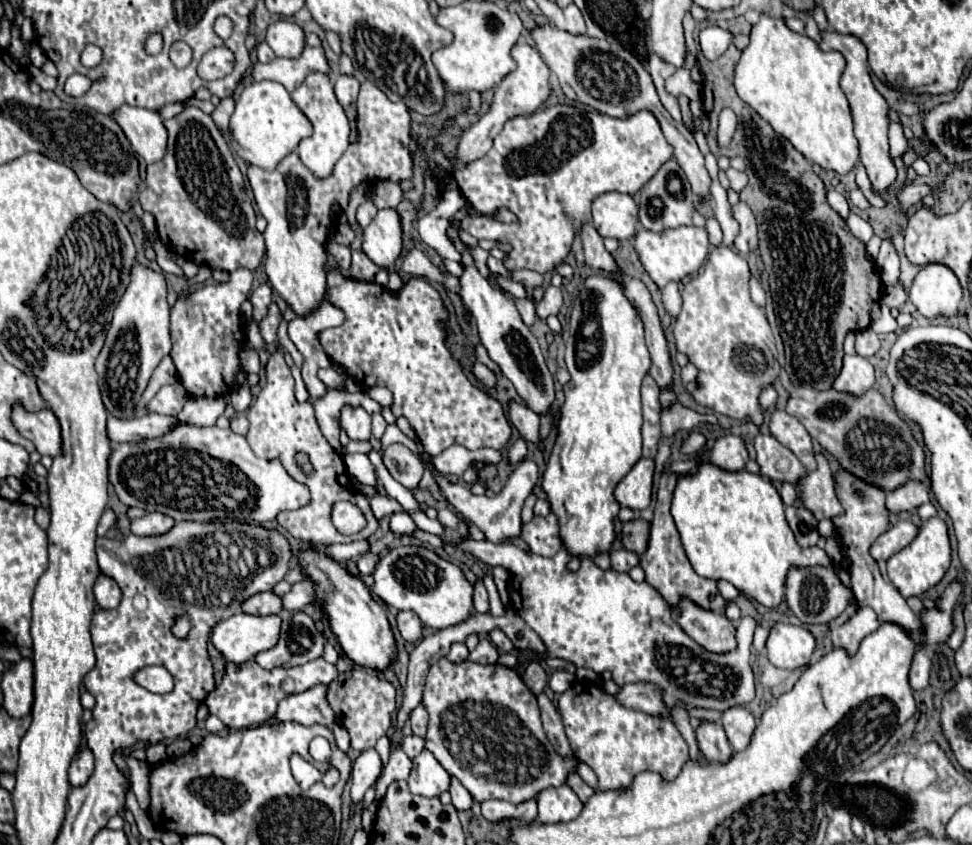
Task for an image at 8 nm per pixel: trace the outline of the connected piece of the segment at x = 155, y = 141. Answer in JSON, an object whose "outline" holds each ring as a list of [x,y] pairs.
{"outline":[[[122,105],[110,115],[128,137],[132,149],[146,161],[156,163],[166,153],[166,129],[156,111],[146,111],[142,107]]]}

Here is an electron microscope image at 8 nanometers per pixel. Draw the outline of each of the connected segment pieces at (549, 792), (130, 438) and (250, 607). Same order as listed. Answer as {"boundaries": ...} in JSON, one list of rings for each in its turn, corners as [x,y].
{"boundaries":[[[[568,785],[550,787],[538,795],[538,815],[542,823],[564,823],[572,821],[582,811],[582,801]]],[[[146,413],[142,417],[132,417],[126,421],[108,417],[108,437],[114,443],[138,443],[144,439],[158,439],[178,427],[178,423],[182,421],[172,415],[158,413]]],[[[258,593],[242,603],[242,611],[250,615],[272,615],[272,613],[280,613],[280,609],[282,609],[282,601],[274,593]]]]}

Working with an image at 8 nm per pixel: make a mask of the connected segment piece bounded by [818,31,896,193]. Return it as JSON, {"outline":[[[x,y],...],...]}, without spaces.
{"outline":[[[820,31],[820,37],[822,39],[818,41],[818,47],[822,51],[840,51],[846,59],[846,71],[842,73],[840,87],[846,93],[850,109],[852,109],[854,131],[860,143],[860,161],[866,167],[872,189],[876,193],[888,193],[888,189],[896,181],[896,165],[890,155],[890,143],[888,143],[888,105],[872,83],[872,77],[866,65],[866,47],[858,37],[842,35],[836,31]]]}

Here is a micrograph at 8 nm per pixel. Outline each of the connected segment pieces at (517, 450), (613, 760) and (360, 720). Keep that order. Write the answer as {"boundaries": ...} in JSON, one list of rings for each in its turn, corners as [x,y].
{"boundaries":[[[[518,439],[514,445],[510,445],[508,459],[510,459],[510,463],[518,463],[524,457],[526,457],[526,441],[524,439]]],[[[578,681],[558,699],[558,711],[574,755],[598,777],[600,791],[626,789],[642,771],[674,779],[688,759],[688,745],[672,719],[658,719],[642,711],[626,709],[594,683]]],[[[354,667],[350,671],[340,673],[330,685],[326,699],[338,719],[348,733],[352,741],[352,749],[366,751],[376,745],[376,741],[386,735],[386,731],[392,725],[392,713],[396,709],[396,689],[394,685],[378,675],[378,671],[366,669],[366,667]]]]}

